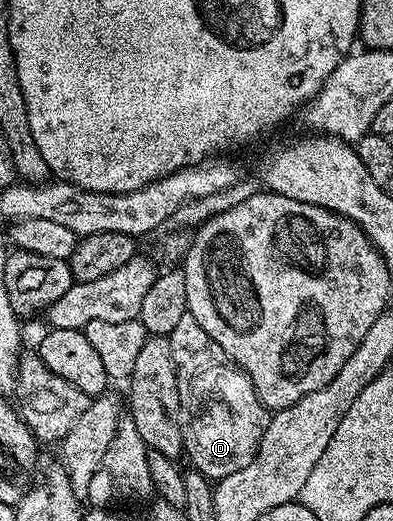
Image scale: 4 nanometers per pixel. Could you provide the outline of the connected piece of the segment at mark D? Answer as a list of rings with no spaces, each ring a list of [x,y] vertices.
[[[183,316],[167,337],[178,374],[184,451],[189,457],[192,455],[191,463],[213,481],[250,466],[260,449],[264,427],[269,421],[252,379],[192,316]]]

